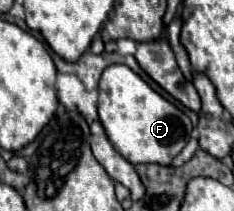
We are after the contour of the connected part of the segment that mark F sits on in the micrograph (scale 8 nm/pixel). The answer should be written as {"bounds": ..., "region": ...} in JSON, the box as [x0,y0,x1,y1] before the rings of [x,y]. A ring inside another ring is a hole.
{"bounds":[99,64,193,166],"region":[[[123,64],[109,66],[99,80],[99,120],[107,130],[107,138],[115,142],[115,150],[131,164],[153,162],[169,166],[187,144],[187,134],[193,130],[191,120],[183,110],[167,102],[141,76]]]}

